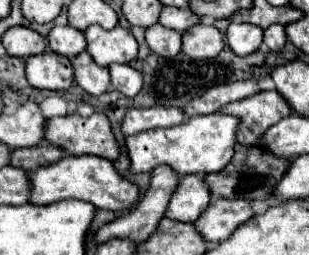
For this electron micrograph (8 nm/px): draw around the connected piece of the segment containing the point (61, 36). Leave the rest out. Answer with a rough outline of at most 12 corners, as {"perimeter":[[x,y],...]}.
{"perimeter":[[54,26],[48,48],[74,58],[86,48],[84,32]]}

